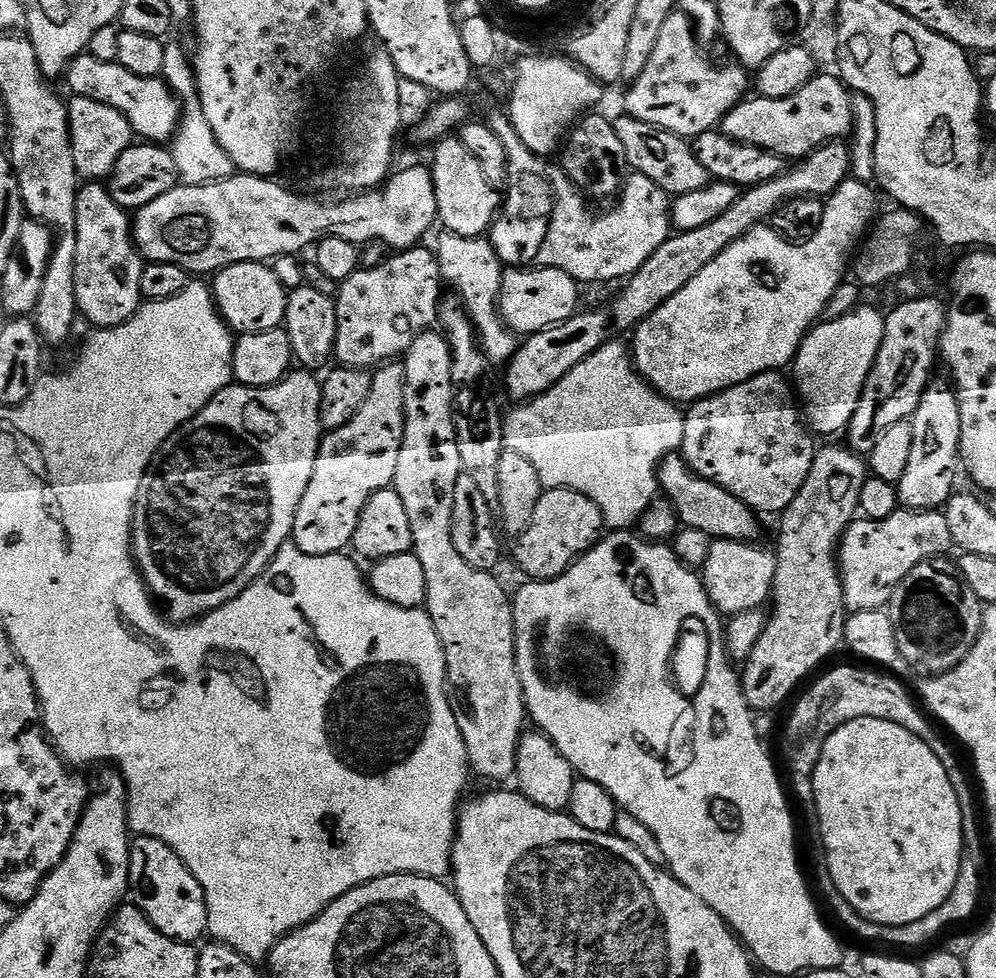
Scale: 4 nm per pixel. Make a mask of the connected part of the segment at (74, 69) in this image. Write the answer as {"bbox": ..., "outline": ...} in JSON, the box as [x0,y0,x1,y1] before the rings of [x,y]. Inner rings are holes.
{"bbox":[66,55,182,142],"outline":[[[90,55],[77,56],[68,65],[66,81],[72,96],[94,98],[94,102],[106,102],[114,106],[130,122],[133,133],[144,142],[168,142],[175,136],[182,119],[182,100],[163,79],[151,76],[142,78],[130,74],[118,63],[102,62]]]}

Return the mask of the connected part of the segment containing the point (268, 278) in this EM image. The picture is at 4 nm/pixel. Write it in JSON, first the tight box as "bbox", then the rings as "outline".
{"bbox":[210,260,289,334],"outline":[[[251,260],[221,268],[211,277],[210,287],[220,317],[233,333],[258,334],[283,325],[289,289],[278,282],[278,274],[267,263]]]}

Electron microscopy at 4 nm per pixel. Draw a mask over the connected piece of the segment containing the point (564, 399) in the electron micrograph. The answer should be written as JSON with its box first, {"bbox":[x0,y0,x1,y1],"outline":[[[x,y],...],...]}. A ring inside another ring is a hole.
{"bbox":[503,342,685,530],"outline":[[[609,342],[603,344],[590,358],[578,362],[566,378],[559,380],[553,388],[546,390],[541,396],[534,397],[533,400],[520,402],[515,405],[516,409],[512,413],[503,417],[504,422],[504,446],[507,451],[514,454],[522,454],[538,470],[538,478],[544,483],[545,489],[550,488],[569,488],[578,494],[586,494],[602,510],[605,525],[612,530],[632,530],[639,525],[641,518],[646,514],[646,510],[652,505],[653,500],[657,499],[660,492],[659,471],[664,459],[672,453],[679,453],[684,437],[684,417],[685,413],[673,401],[668,400],[662,393],[657,392],[639,372],[636,371],[632,353],[627,343]]]}

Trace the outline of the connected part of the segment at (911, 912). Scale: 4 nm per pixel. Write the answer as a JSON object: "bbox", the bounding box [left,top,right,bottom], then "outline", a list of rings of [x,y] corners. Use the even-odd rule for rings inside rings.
{"bbox":[812,718,966,926],"outline":[[[882,718],[846,722],[846,726],[826,738],[812,785],[816,795],[815,819],[820,820],[820,836],[828,855],[827,875],[834,878],[842,898],[862,918],[875,924],[906,926],[926,918],[930,910],[938,910],[950,898],[966,851],[966,818],[958,794],[950,786],[946,766],[938,762],[938,754],[922,738]]]}

